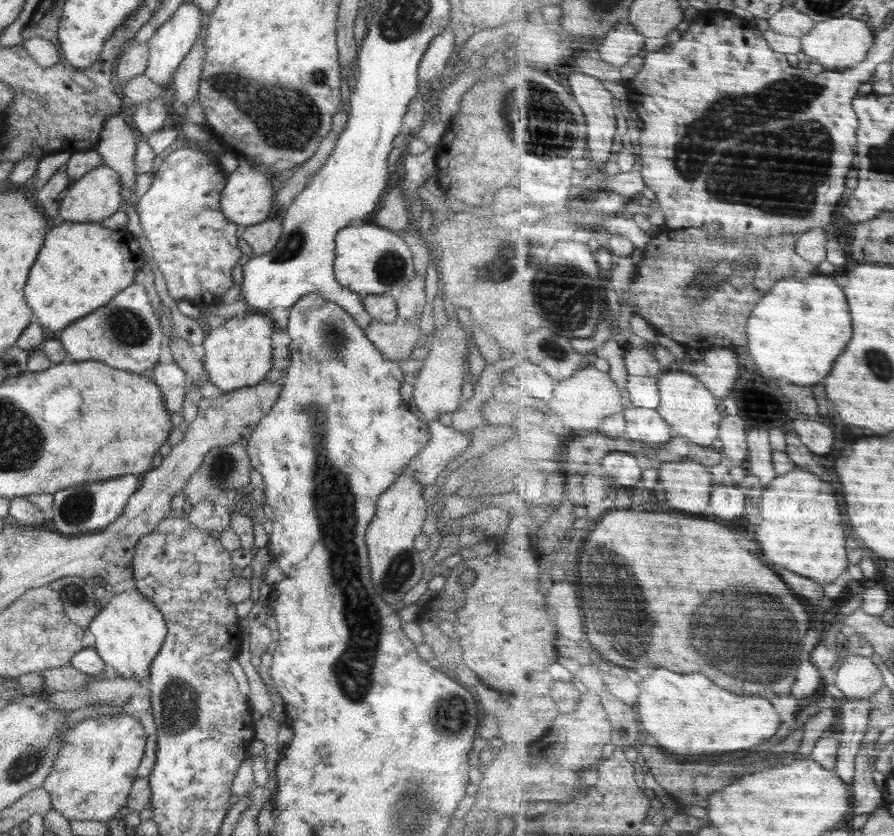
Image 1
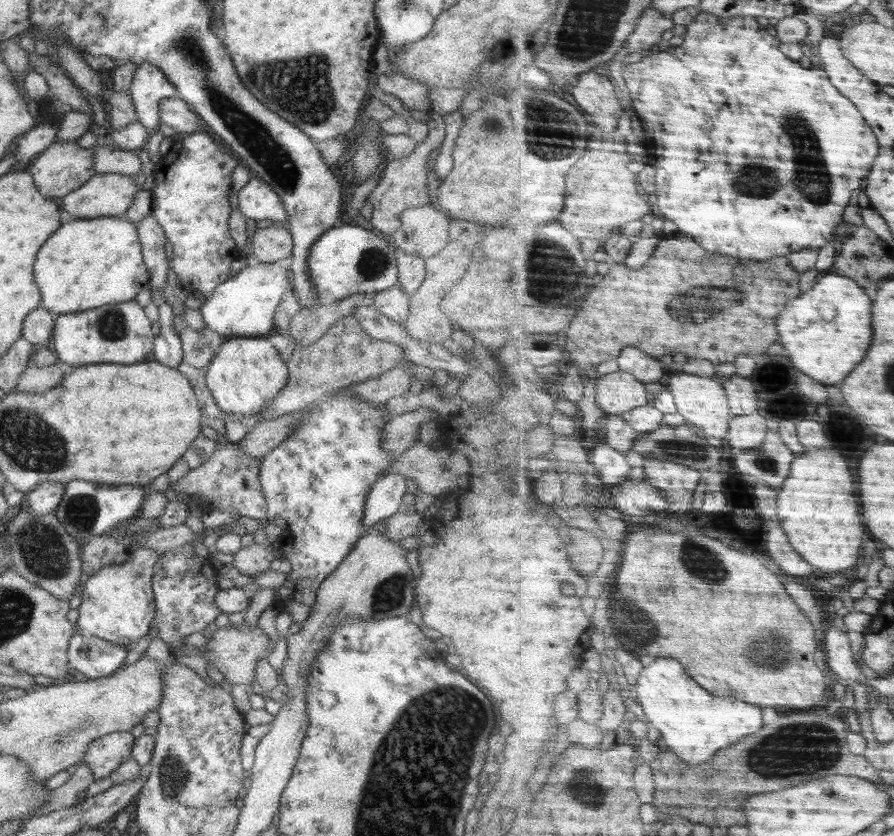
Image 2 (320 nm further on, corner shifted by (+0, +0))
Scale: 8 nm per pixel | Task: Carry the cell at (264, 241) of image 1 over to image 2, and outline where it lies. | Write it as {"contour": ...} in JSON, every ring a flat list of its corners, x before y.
{"contour":[[268,226,256,230,251,239,252,254,262,262,290,259,293,248,293,237,287,227]]}

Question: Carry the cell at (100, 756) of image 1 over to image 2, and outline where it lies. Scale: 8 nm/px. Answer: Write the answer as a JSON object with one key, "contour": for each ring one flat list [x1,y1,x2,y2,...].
{"contour":[[129,731,106,734,90,743,82,764,90,768,93,782,98,778,110,776,120,764,132,759,135,738]]}

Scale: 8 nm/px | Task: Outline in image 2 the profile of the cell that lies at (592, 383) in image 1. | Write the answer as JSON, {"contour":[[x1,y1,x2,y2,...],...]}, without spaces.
{"contour":[[624,370,607,374,598,384,598,406,610,414,624,414,648,406,652,399,646,383]]}

